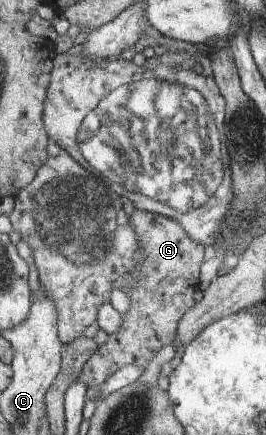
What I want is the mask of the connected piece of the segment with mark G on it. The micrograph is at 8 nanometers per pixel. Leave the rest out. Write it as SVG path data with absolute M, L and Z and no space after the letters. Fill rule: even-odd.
M138 209L132 214L132 223L139 231L145 253L141 280L128 294L131 310L124 317L124 327L83 363L80 379L89 385L108 381L112 374L127 365L148 367L164 347L174 343L180 322L185 321L184 314L196 304L194 293L200 285L200 267L211 254L202 242L188 235L178 220Z

